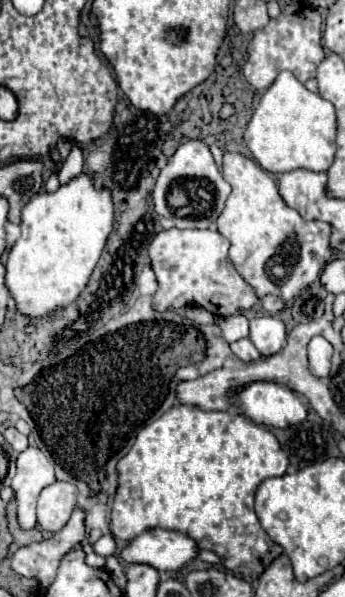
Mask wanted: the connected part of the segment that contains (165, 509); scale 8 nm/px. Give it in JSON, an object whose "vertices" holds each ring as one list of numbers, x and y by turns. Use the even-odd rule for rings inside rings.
{"vertices":[[172,406,158,420,144,426,132,450,120,458,118,490,112,504,110,532,120,540,134,540,150,528,168,528,190,534,202,550,212,550,224,558,224,566,242,578,256,580,274,560,276,544,260,526,254,512,254,492,260,482,282,476,288,468,288,456,280,448,276,436,248,420,244,414,230,412,196,412,196,408]]}

